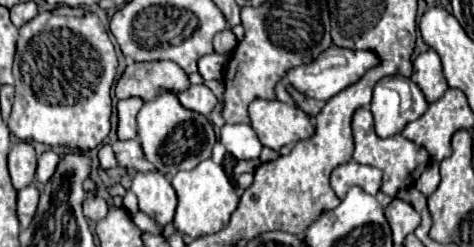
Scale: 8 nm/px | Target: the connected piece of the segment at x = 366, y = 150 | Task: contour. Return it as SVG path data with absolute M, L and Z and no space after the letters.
M358 108L354 112L352 118L352 130L354 130L354 142L356 142L356 150L352 160L360 162L360 164L370 164L376 166L384 172L384 180L382 180L382 192L388 196L396 196L396 192L400 188L408 188L414 186L414 182L420 178L420 174L424 172L430 156L422 146L416 146L414 142L410 142L408 138L404 138L402 134L394 134L390 138L378 138L374 132L374 124L372 124L372 112L368 108Z

